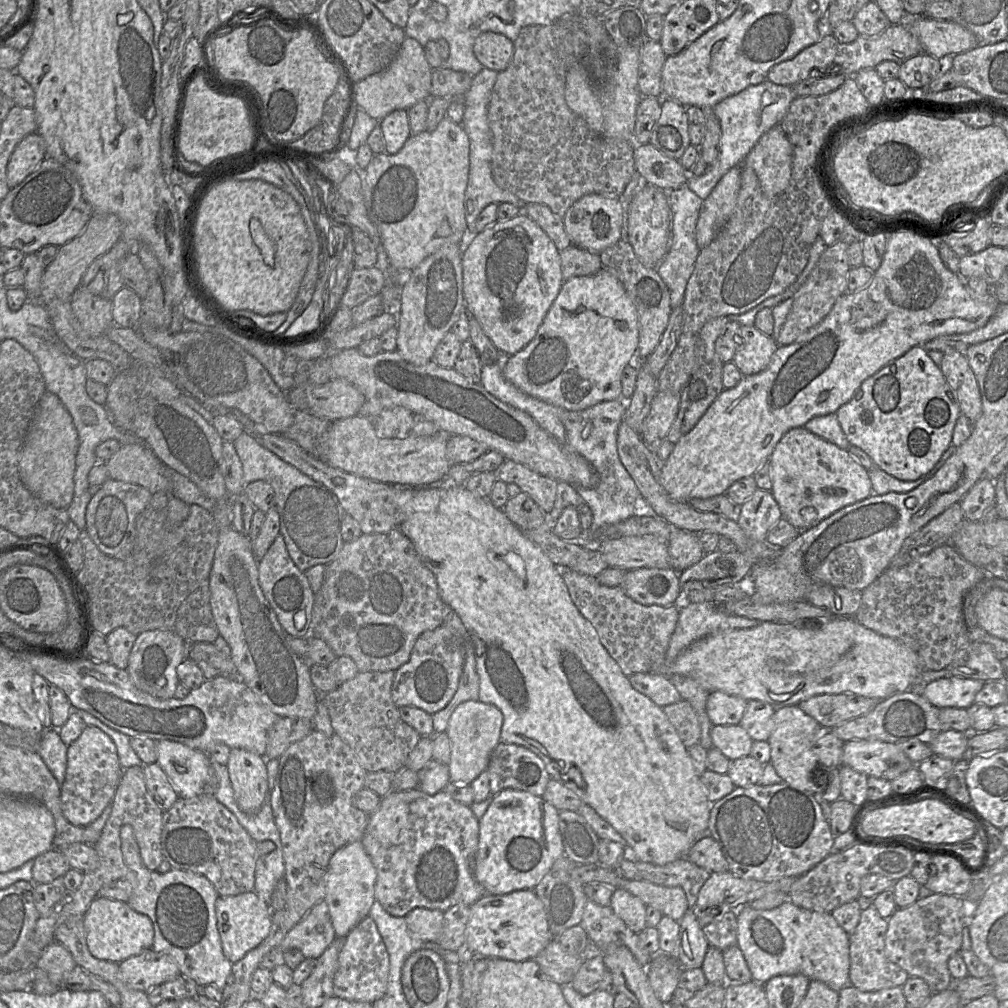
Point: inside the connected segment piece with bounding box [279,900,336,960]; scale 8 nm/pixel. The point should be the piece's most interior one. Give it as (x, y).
(314, 933)

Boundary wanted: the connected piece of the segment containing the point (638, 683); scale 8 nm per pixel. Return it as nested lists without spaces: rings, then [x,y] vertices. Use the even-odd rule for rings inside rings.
[[[664,671],[637,673],[628,676],[628,679],[634,689],[650,698],[660,707],[676,703],[682,699],[670,677]]]

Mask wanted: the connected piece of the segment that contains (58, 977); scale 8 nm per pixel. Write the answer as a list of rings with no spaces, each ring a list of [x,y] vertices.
[[[53,941],[43,951],[37,962],[39,971],[36,973],[32,991],[38,995],[52,995],[62,988],[62,981],[76,967],[71,953],[61,944]]]

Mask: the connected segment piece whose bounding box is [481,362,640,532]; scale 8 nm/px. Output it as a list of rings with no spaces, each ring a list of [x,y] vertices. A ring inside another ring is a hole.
[[[502,362],[482,366],[481,385],[487,392],[492,394],[500,401],[529,414],[536,421],[536,423],[541,428],[546,430],[550,435],[552,435],[562,447],[584,457],[599,474],[600,481],[594,488],[574,487],[566,482],[558,482],[554,507],[549,513],[545,513],[545,517],[548,518],[550,528],[552,527],[552,524],[557,521],[566,507],[573,506],[578,508],[583,503],[586,503],[592,512],[592,525],[589,529],[589,532],[600,530],[601,528],[604,528],[608,525],[624,521],[640,511],[640,493],[635,482],[623,466],[617,449],[618,428],[624,419],[627,401],[624,401],[623,399],[603,401],[584,410],[569,411],[564,408],[552,405],[541,399],[532,397],[519,390],[504,377]]]

